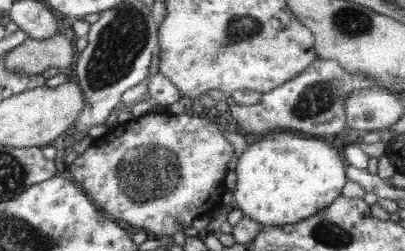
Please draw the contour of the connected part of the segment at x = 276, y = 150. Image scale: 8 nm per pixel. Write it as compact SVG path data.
M269 133L263 139L252 145L243 145L237 160L236 188L229 191L229 200L246 217L254 219L263 227L282 227L286 224L297 224L316 215L340 196L344 190L347 174L344 174L344 162L336 150L336 146L328 146L330 140L324 142L324 138L303 138L301 134Z

